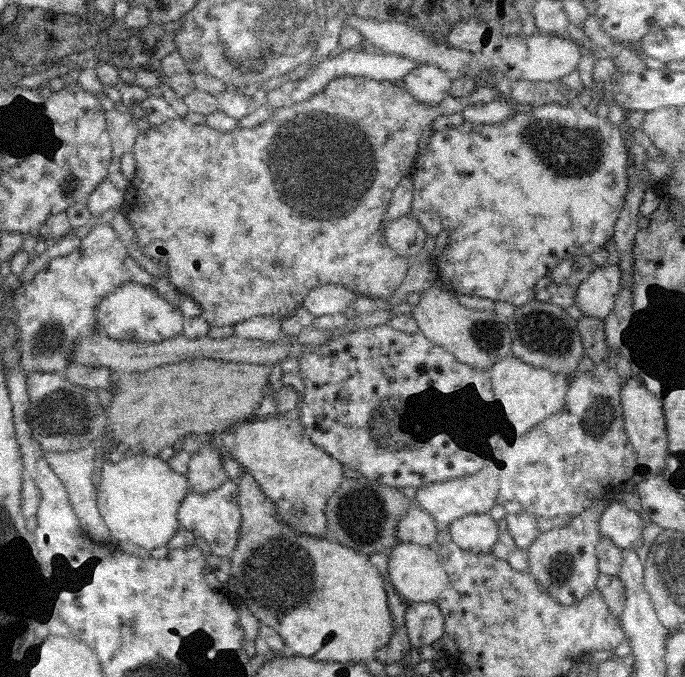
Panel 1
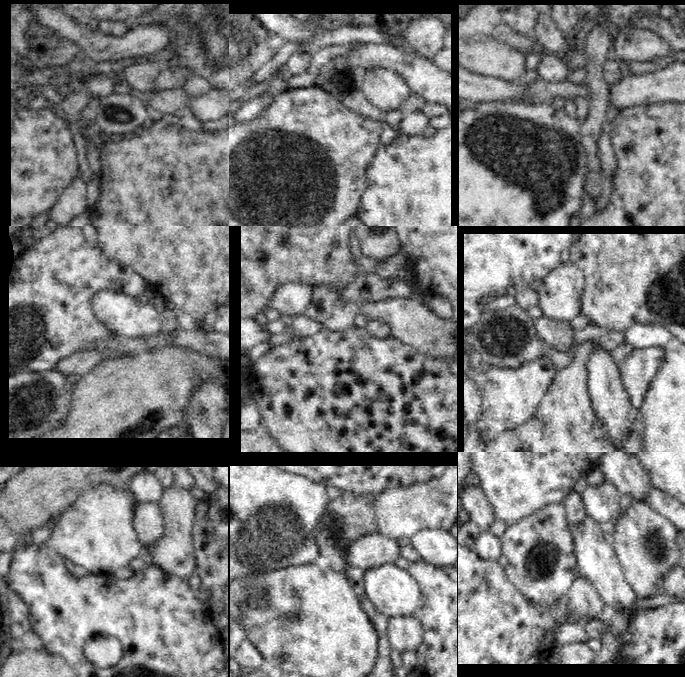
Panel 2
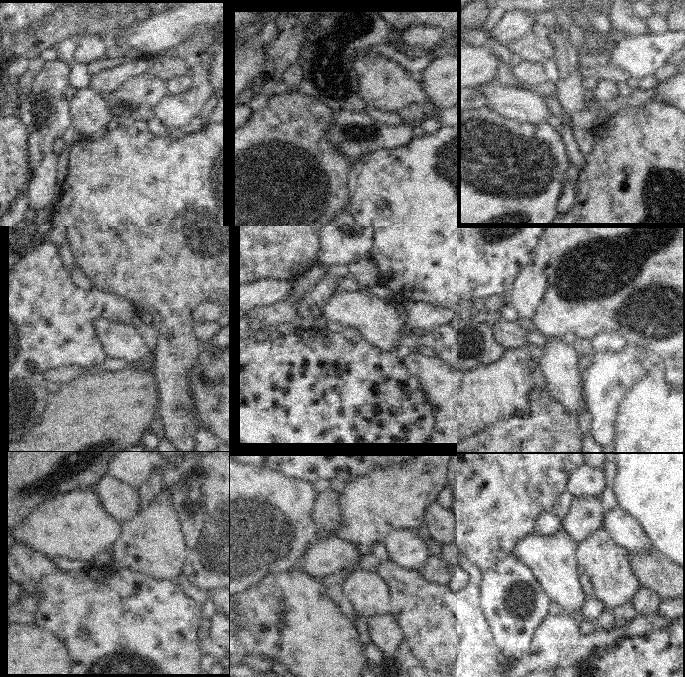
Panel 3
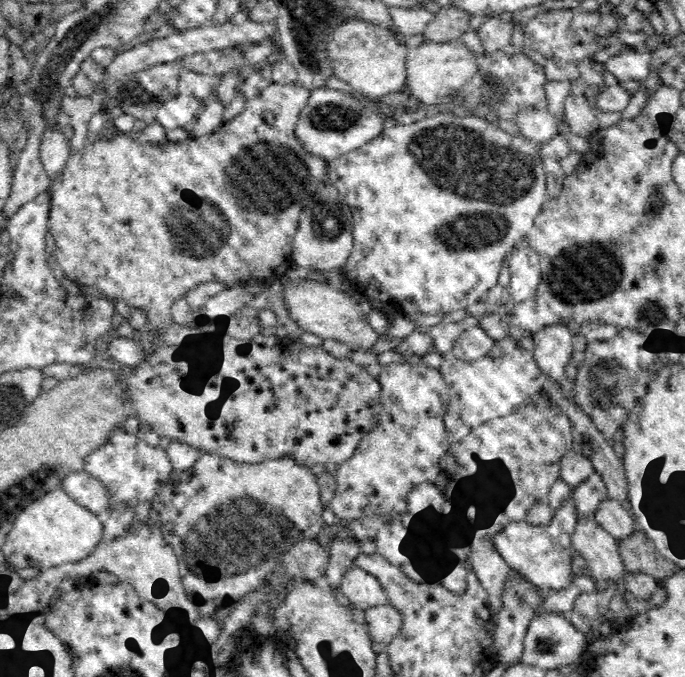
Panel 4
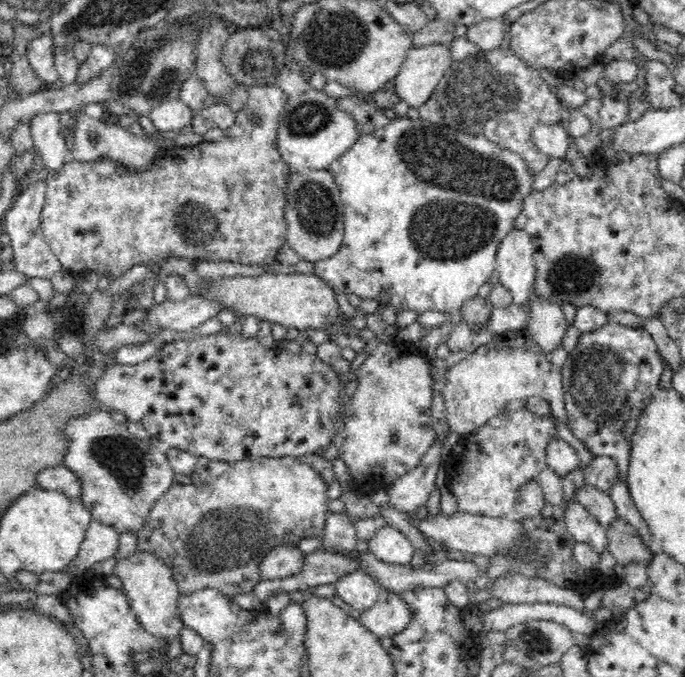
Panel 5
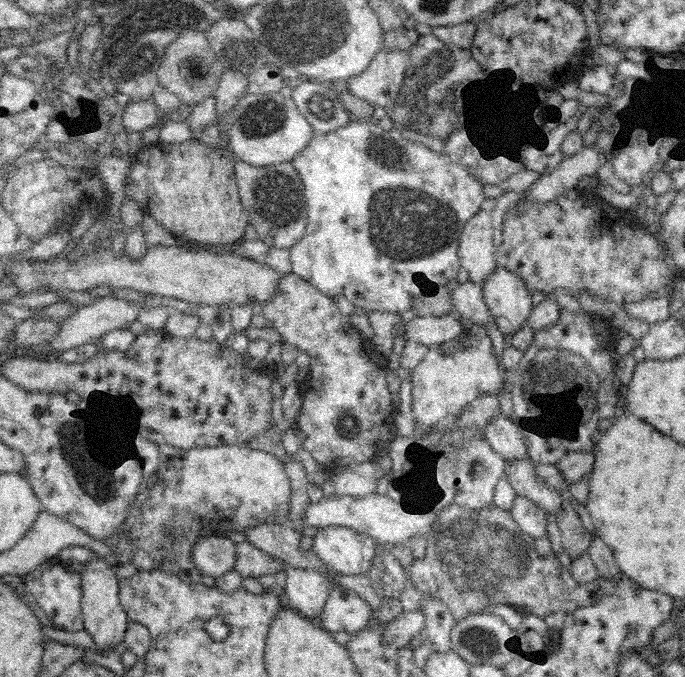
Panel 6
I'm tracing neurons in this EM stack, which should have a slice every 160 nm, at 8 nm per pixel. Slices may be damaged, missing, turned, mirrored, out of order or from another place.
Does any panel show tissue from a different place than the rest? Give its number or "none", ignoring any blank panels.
none

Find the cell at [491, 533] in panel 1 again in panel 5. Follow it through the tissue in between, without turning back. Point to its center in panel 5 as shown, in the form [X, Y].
[389, 544]

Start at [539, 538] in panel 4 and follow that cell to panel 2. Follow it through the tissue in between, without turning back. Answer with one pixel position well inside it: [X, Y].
[597, 559]

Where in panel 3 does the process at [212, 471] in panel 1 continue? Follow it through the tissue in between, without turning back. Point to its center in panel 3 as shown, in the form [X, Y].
[154, 544]

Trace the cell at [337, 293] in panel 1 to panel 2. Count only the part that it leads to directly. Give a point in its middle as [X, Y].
[292, 299]

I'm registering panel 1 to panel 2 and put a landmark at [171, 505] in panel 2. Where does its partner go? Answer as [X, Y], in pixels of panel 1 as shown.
[199, 484]

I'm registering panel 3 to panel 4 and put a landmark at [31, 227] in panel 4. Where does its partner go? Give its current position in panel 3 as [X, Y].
[40, 226]

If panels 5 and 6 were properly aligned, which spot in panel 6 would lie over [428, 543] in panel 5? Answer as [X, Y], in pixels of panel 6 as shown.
[385, 543]

